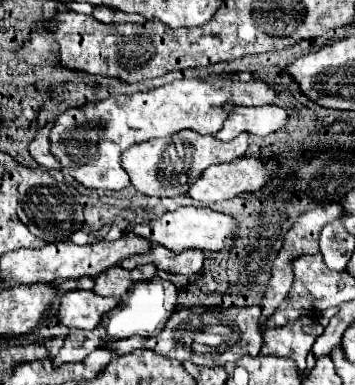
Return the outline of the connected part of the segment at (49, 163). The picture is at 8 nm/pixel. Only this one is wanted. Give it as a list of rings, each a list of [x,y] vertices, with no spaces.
[[[52,121],[46,125],[46,127],[42,127],[40,131],[38,131],[38,135],[36,135],[36,139],[30,143],[30,147],[28,147],[28,151],[30,151],[30,155],[34,157],[34,161],[38,163],[38,165],[42,165],[44,169],[60,169],[60,161],[50,153],[50,139],[48,139],[48,135],[50,135],[50,129],[52,129]]]

